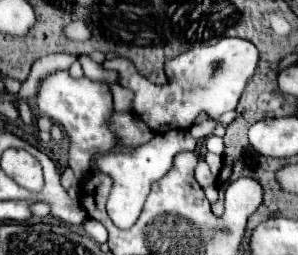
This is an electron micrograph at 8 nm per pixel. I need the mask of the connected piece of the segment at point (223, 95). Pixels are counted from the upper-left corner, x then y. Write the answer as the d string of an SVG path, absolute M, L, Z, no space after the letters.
M224 38L214 46L202 46L196 50L188 50L164 64L164 72L168 76L166 86L156 86L148 78L140 76L138 70L128 62L128 58L106 60L102 66L106 70L118 72L118 84L134 92L132 112L156 134L168 130L186 130L192 126L194 118L200 112L208 112L210 116L220 116L228 110L234 110L246 84L254 76L258 68L260 52L258 48L244 38Z

